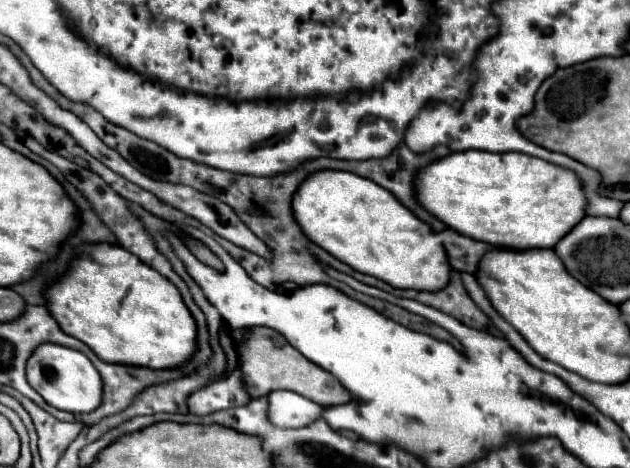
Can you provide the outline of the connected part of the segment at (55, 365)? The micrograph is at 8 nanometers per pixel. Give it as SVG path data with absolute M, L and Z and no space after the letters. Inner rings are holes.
M41 344L33 352L27 362L27 380L45 398L47 404L71 414L93 412L103 398L103 380L91 360L79 350L57 344Z

